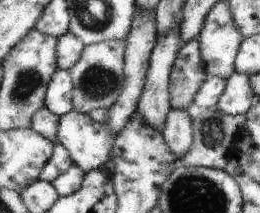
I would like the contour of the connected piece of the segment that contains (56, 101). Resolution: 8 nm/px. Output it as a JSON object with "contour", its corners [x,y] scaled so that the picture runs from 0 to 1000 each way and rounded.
{"contour":[[[231,324],[215,338],[181,432],[177,498],[231,549],[281,526],[281,432],[288,394],[273,333]]]}

